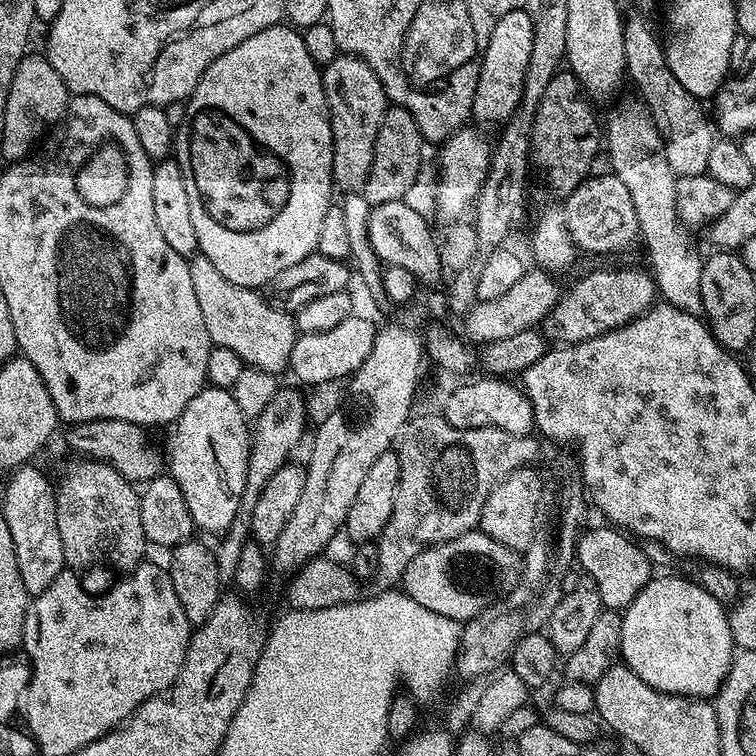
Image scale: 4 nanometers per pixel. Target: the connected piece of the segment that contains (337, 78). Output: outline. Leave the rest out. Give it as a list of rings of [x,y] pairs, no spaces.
[[[336,56],[323,65],[322,75],[332,127],[332,182],[339,191],[341,188],[341,193],[356,194],[366,186],[366,178],[370,178],[378,126],[390,101],[382,82],[378,82],[378,74],[356,56]]]

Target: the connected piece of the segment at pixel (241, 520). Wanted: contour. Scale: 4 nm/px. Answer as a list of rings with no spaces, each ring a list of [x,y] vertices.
[[[284,386],[277,389],[274,399],[269,402],[266,409],[262,410],[262,414],[255,417],[250,432],[246,486],[243,487],[242,502],[238,504],[238,514],[222,534],[222,543],[215,545],[214,548],[221,587],[228,588],[233,585],[242,547],[251,539],[255,503],[261,497],[266,482],[287,463],[290,450],[301,440],[306,426],[308,427],[308,417],[303,393],[300,394],[296,389]]]

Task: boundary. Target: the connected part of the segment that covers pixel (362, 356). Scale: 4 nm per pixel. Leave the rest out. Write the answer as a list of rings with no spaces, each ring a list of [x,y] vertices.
[[[353,314],[346,318],[346,322],[325,330],[323,334],[297,335],[294,350],[290,350],[288,368],[305,386],[351,377],[353,372],[360,369],[362,362],[370,358],[370,346],[374,346],[377,331],[377,325],[372,325],[366,317]]]

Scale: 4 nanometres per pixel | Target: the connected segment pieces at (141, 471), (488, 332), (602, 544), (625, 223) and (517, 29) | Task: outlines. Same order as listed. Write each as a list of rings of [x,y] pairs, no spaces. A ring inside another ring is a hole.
[[[91,420],[71,425],[68,431],[68,444],[75,455],[90,460],[101,460],[118,474],[122,474],[133,485],[143,486],[161,475],[166,468],[166,456],[156,449],[156,444],[147,436],[145,429],[134,422],[125,420]]]
[[[548,270],[525,271],[519,276],[501,296],[493,300],[480,300],[467,312],[468,321],[467,339],[472,342],[487,342],[498,338],[510,338],[510,334],[522,334],[522,330],[536,328],[548,316],[548,312],[560,300],[561,285],[556,285],[556,280]]]
[[[615,526],[603,527],[589,527],[581,535],[576,547],[575,563],[584,571],[581,573],[592,580],[594,586],[598,586],[605,609],[623,610],[630,602],[634,602],[636,595],[653,579],[654,566],[646,558],[643,547],[631,535]]]
[[[614,174],[596,175],[589,175],[588,179],[581,182],[563,201],[566,230],[570,230],[570,238],[581,253],[620,252],[632,243],[637,243],[640,234],[634,201],[626,191],[622,178]]]
[[[528,8],[510,10],[510,14],[498,18],[498,23],[490,33],[490,42],[486,42],[486,54],[482,58],[478,86],[474,90],[471,119],[477,120],[475,121],[477,125],[496,124],[500,126],[514,113],[515,107],[522,98],[523,78],[526,77],[533,41],[533,13]]]

